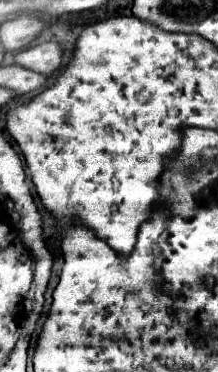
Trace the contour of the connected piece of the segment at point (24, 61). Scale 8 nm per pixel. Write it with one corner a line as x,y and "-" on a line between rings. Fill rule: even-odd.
56,42
32,46
16,54
16,64
50,76
62,66
62,46

